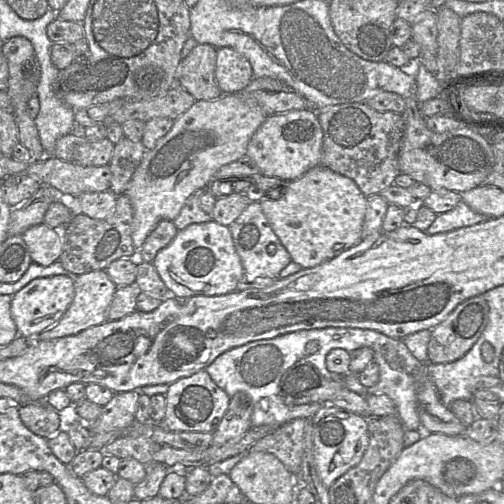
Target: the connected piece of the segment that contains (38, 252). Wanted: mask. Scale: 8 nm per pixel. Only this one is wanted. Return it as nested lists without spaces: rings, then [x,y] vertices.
[[[45,223],[28,228],[22,235],[27,244],[32,262],[49,266],[59,261],[63,251],[61,230],[53,229]]]

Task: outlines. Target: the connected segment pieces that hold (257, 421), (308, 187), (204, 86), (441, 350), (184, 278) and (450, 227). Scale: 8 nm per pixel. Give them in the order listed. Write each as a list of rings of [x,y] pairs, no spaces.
[[[327,327],[322,329],[300,330],[283,334],[272,339],[259,340],[230,349],[218,356],[204,370],[211,380],[229,397],[237,392],[245,392],[249,395],[253,412],[251,415],[252,427],[269,425],[279,427],[293,419],[302,418],[311,420],[323,404],[310,403],[298,406],[286,405],[280,396],[280,381],[283,374],[298,361],[306,361],[314,365],[319,372],[328,380],[343,381],[344,385],[356,394],[366,397],[368,388],[364,387],[358,380],[358,375],[347,373],[338,375],[326,368],[326,356],[336,349],[338,343],[331,339],[339,339],[337,334],[346,333],[346,328]]]
[[[320,164],[286,183],[278,199],[264,198],[259,203],[272,230],[290,254],[291,261],[302,269],[313,268],[363,240],[367,197],[352,179]]]
[[[198,43],[181,60],[177,70],[177,81],[196,100],[215,100],[223,92],[215,80],[217,48]]]
[[[483,294],[460,303],[440,324],[431,330],[428,343],[428,362],[450,363],[463,357],[476,343],[489,319],[489,306]]]
[[[213,219],[178,230],[175,238],[157,253],[152,263],[169,289],[169,294],[176,298],[232,293],[245,275],[230,228]]]
[[[461,201],[452,210],[437,215],[434,222],[424,232],[428,235],[450,232],[462,227],[481,223],[487,219],[489,218],[473,211]]]

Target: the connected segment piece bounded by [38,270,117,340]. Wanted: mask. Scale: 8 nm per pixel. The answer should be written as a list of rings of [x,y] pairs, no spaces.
[[[95,270],[78,275],[74,280],[74,299],[68,309],[56,324],[42,331],[38,338],[52,340],[75,335],[92,326],[104,323],[108,320],[108,310],[116,290],[117,286],[109,278],[105,270]]]

